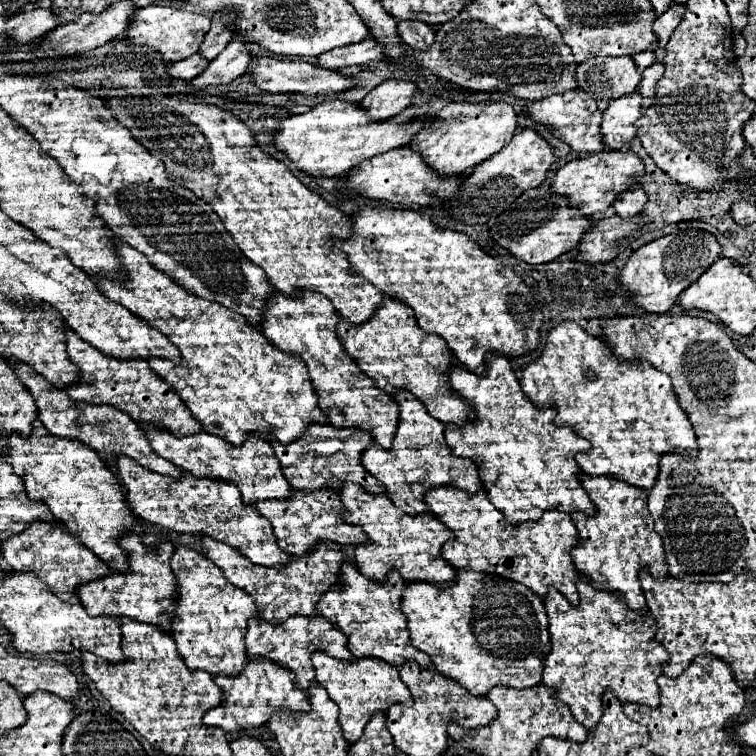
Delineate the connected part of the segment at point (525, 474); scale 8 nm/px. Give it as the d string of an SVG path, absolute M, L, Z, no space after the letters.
M487 353L485 355L485 375L477 375L459 363L453 363L447 369L447 379L451 385L451 391L473 405L475 417L459 429L453 423L445 425L445 441L455 455L475 461L475 465L479 467L479 477L483 481L483 487L485 487L491 503L499 511L503 511L511 523L535 521L547 509L559 509L559 511L567 511L567 513L583 511L587 515L595 513L593 501L589 499L587 491L583 489L581 481L577 479L579 467L575 465L575 453L581 453L591 445L583 437L579 437L573 431L573 427L555 425L557 409L553 409L553 407L541 409L531 403L531 399L523 393L507 357L501 357L499 353Z

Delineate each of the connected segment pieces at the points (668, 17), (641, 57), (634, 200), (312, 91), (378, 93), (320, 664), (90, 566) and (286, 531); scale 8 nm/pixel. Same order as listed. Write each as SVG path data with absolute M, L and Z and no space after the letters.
M671 3L671 7L655 19L655 35L659 37L659 47L665 47L667 45L671 33L681 23L685 11L687 11L685 3L677 3L677 5Z
M647 49L647 51L643 51L643 53L637 53L637 55L633 57L633 61L637 63L637 69L643 71L643 69L647 69L647 67L651 67L651 65L655 63L655 53L653 53L651 49Z
M631 189L631 191L623 193L623 197L617 197L613 207L621 219L631 219L631 217L639 215L645 205L647 205L645 191L643 189Z
M257 57L255 67L251 69L251 75L255 83L267 91L267 93L307 93L307 95L327 95L327 93L339 93L349 87L353 87L351 79L343 79L337 71L323 69L317 65L311 65L307 61L289 61L289 59L271 59L271 57Z
M387 79L381 85L377 85L363 101L361 107L367 109L369 117L373 121L389 119L399 115L405 107L411 105L413 93L417 85L413 81L405 79Z
M325 651L311 653L311 661L315 667L315 675L319 685L323 685L329 697L339 705L339 725L343 729L343 737L349 743L355 743L363 735L363 727L371 719L373 711L387 711L393 703L411 705L411 693L407 685L401 681L397 669L383 659L377 657L361 657L361 659L335 659Z
M33 521L29 527L17 535L7 537L1 543L3 557L11 565L13 571L33 571L59 599L69 599L75 593L75 587L87 583L95 577L105 577L111 573L111 567L99 561L95 553L91 553L75 533L69 533L67 527L59 521Z
M333 489L291 491L291 495L283 501L279 499L255 501L255 509L259 511L259 515L269 519L279 547L291 555L305 555L321 539L329 539L335 543L351 543L351 545L367 543L367 535L363 533L363 529L359 525L347 523L343 515L339 515L341 501Z

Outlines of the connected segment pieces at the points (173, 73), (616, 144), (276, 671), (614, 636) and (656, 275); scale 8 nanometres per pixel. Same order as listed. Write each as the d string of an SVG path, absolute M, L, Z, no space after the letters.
M197 53L197 55L191 55L191 57L179 61L179 63L173 63L173 65L169 67L167 75L169 75L169 77L175 77L175 79L191 81L191 79L195 79L197 75L201 75L201 73L207 69L207 65L209 65L209 61L207 61L201 53Z
M633 91L609 103L603 111L601 135L605 139L607 149L623 149L635 137L635 121L643 115L641 93Z
M257 657L257 659L247 659L243 673L239 675L215 675L213 681L221 687L223 691L223 701L219 707L209 709L203 715L205 725L221 727L227 733L235 733L239 729L249 729L249 727L259 727L269 721L271 713L275 709L291 709L291 711L307 711L307 695L297 687L295 675L291 669L285 669L283 665L277 665L275 661L267 657Z
M581 577L577 579L577 591L579 591L579 603L571 605L571 601L563 599L563 595L553 587L547 587L547 593L543 597L545 611L549 615L549 635L551 635L551 651L547 653L543 661L543 685L555 687L555 697L569 705L571 715L575 721L579 721L583 727L591 729L595 727L595 721L601 717L601 695L605 687L611 687L615 697L619 701L633 701L641 705L655 707L659 705L659 685L657 677L661 675L661 663L669 657L669 653L655 641L655 619L651 613L633 611L627 607L625 601L621 601L617 591L607 591L591 585L589 579Z
M685 229L685 231L677 231L677 233L671 233L671 235L659 237L659 239L651 241L651 243L645 243L643 247L639 247L627 259L619 279L629 289L629 293L635 295L635 301L637 301L637 305L643 307L643 311L665 313L677 301L679 293L685 291L691 283L695 283L703 275L703 271L707 271L719 257L721 257L721 245L719 245L719 241L717 241L717 237L713 233L699 231L699 229Z

